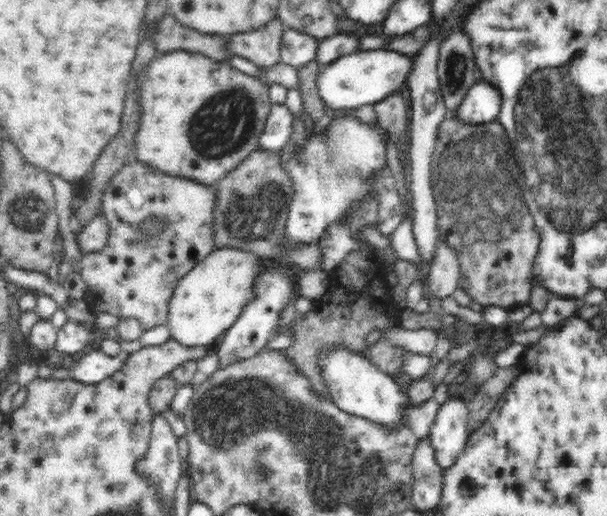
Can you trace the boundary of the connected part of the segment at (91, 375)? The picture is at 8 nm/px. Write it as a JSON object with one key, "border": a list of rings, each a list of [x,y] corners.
{"border":[[[93,351],[84,355],[71,369],[72,379],[82,383],[100,383],[113,373],[124,369],[125,356],[111,357],[102,351]]]}

